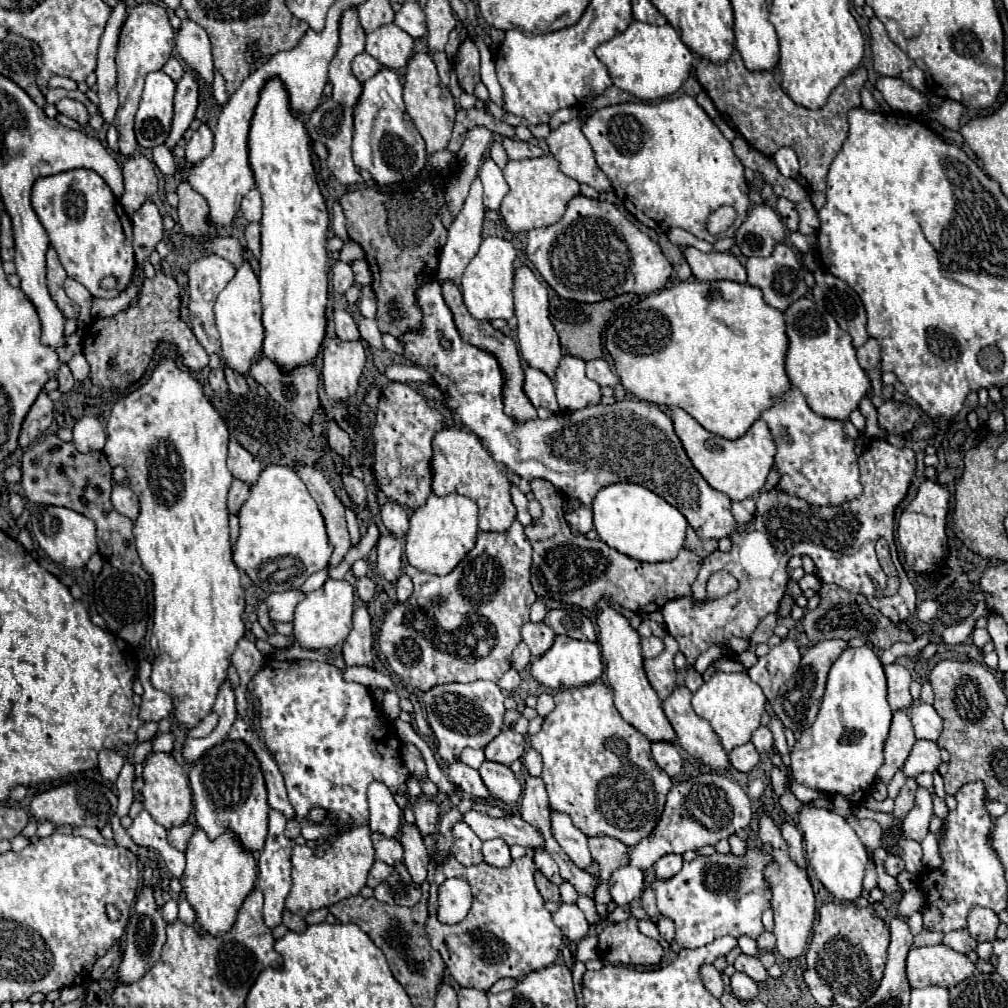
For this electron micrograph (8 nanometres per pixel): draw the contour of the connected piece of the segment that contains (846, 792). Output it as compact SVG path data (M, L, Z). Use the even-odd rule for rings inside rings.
M868 645L846 649L828 673L826 693L814 725L794 745L790 765L794 777L806 787L816 787L824 793L836 791L852 805L862 803L884 761L882 749L890 721L892 709L886 701L886 675L878 655Z

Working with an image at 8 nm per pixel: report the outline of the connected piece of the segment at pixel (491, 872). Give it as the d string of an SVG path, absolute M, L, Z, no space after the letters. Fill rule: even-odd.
M430 833L424 837L424 845L430 857L426 877L426 881L430 883L426 935L432 947L442 955L456 983L460 987L488 991L498 979L520 979L532 971L552 965L562 949L562 931L552 923L552 915L544 909L544 899L534 885L534 861L530 857L520 857L514 859L506 869L498 869L488 863L464 867L450 853L442 859L442 863L436 863L436 843L438 833ZM446 877L466 879L474 895L470 913L456 925L440 925L440 921L436 919L436 893Z

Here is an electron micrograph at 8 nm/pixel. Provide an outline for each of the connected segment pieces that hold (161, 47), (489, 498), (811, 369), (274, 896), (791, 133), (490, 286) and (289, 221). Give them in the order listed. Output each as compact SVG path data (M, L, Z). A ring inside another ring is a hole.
M140 3L128 9L128 17L120 29L118 39L118 55L116 55L116 69L118 69L118 95L120 95L120 107L114 119L114 125L118 127L120 135L120 153L132 155L138 147L134 137L134 115L138 111L144 77L150 71L158 71L172 55L174 47L174 29L168 23L166 9L156 3Z
M446 427L434 435L432 443L432 491L436 495L446 495L446 493L460 493L478 503L480 517L478 517L478 527L480 531L506 531L510 523L516 517L516 509L510 501L510 481L504 471L496 465L488 449L482 445L482 441L464 429L456 427Z
M810 297L794 301L784 311L784 317L788 335L786 373L790 377L790 383L804 393L808 407L820 417L848 419L850 411L858 409L860 399L870 389L870 379L858 365L850 335L838 327L828 311L818 311L816 303Z
M270 809L270 827L268 827L268 837L266 837L266 845L260 851L258 857L258 881L256 885L260 887L260 891L264 893L264 923L268 929L274 929L276 925L282 923L282 911L284 911L284 901L290 893L292 887L292 879L290 879L290 851L292 851L292 841L286 839L284 835L284 827L286 827L286 817L280 811Z
M738 51L730 55L730 59L722 65L712 63L708 59L700 59L696 65L696 79L704 87L704 91L714 101L716 109L722 117L760 153L772 157L780 147L792 147L798 155L800 169L798 183L808 189L808 195L816 209L822 209L826 197L826 173L836 153L840 151L846 135L848 121L846 113L854 107L860 107L860 89L866 81L866 73L856 71L848 75L828 97L826 105L812 111L798 103L794 103L782 87L774 81L770 71L750 71L746 69Z
M486 237L476 253L476 257L468 263L462 277L462 297L470 315L478 321L490 319L510 319L514 317L514 259L516 249L510 241L500 237Z
M270 77L262 91L250 123L248 135L250 167L256 179L256 187L262 193L262 257L260 257L260 291L262 291L262 323L266 329L264 357L276 361L284 371L298 365L312 363L324 341L326 331L326 303L328 303L328 257L326 257L326 233L328 211L320 187L316 183L316 171L312 165L312 139L304 125L292 113L288 91L278 77Z

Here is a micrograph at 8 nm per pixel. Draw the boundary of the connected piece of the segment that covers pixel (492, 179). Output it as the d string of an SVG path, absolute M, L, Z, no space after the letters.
M486 159L484 165L480 167L480 179L482 179L482 185L484 185L484 205L486 209L498 209L504 195L508 193L508 185L502 177L502 171L500 167L492 161L492 159Z

